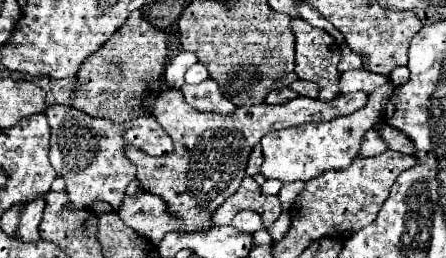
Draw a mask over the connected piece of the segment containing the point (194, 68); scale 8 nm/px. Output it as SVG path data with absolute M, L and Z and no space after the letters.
M201 63L191 65L187 69L187 73L185 73L185 83L201 83L205 79L209 79L209 73L207 73L207 69Z

